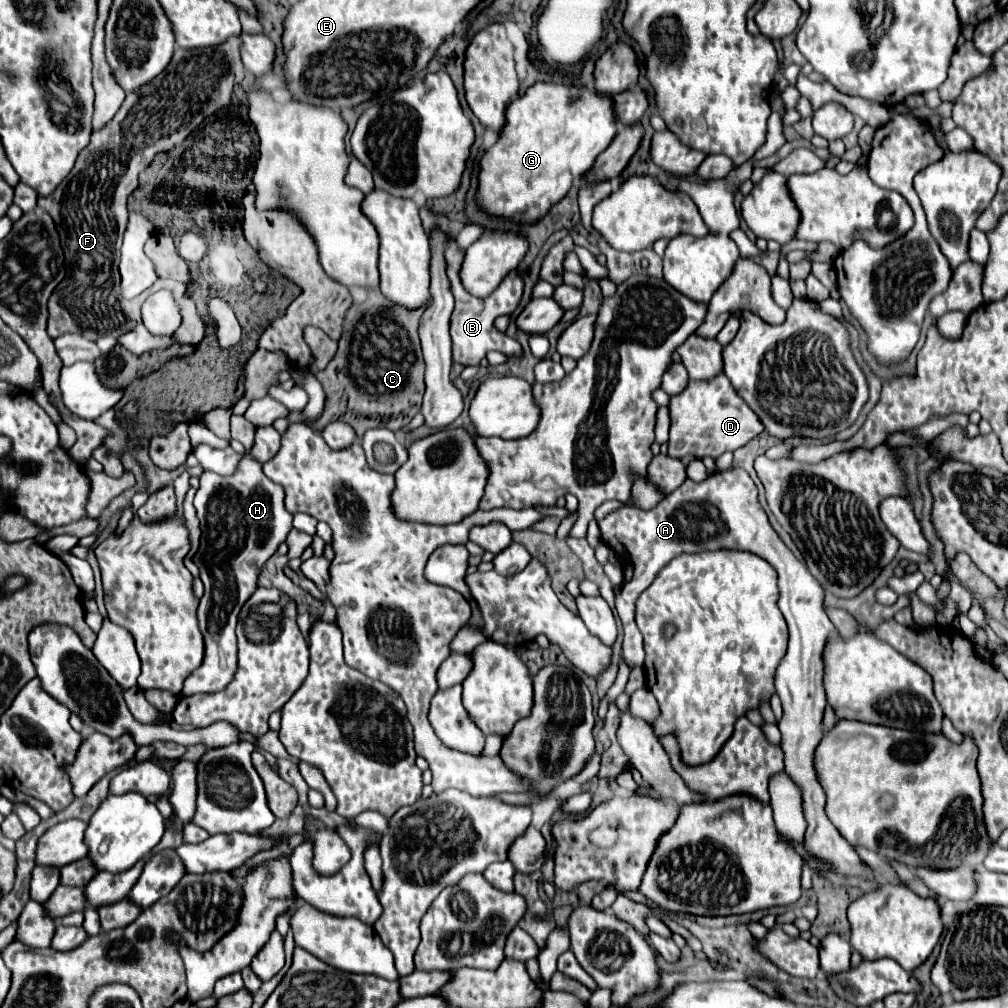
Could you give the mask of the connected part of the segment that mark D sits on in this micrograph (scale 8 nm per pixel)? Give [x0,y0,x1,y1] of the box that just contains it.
[669,372,763,458]

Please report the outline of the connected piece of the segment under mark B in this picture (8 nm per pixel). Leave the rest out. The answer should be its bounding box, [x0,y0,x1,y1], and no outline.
[445,234,523,366]

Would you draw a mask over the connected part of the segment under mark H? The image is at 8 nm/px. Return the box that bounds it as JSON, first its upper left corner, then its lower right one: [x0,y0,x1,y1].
[183,456,293,696]

